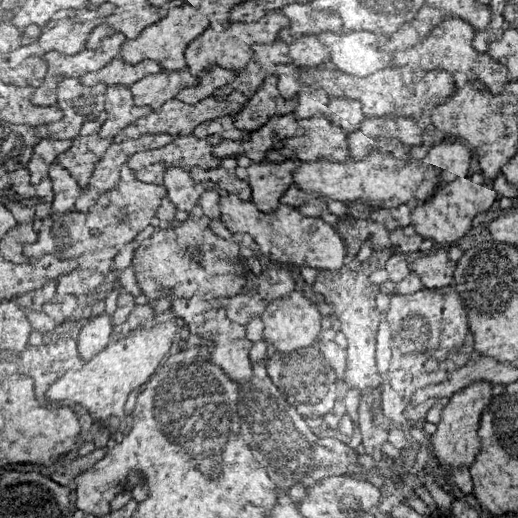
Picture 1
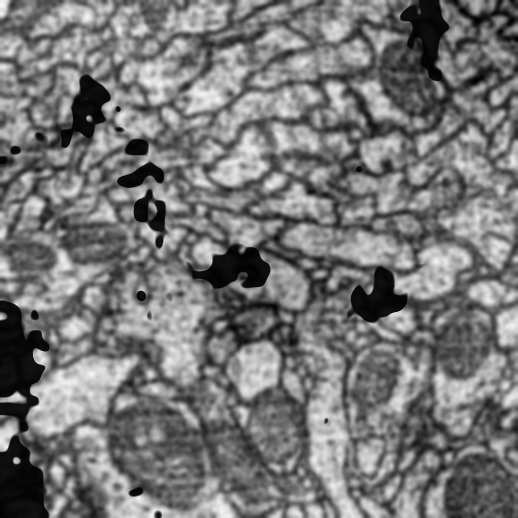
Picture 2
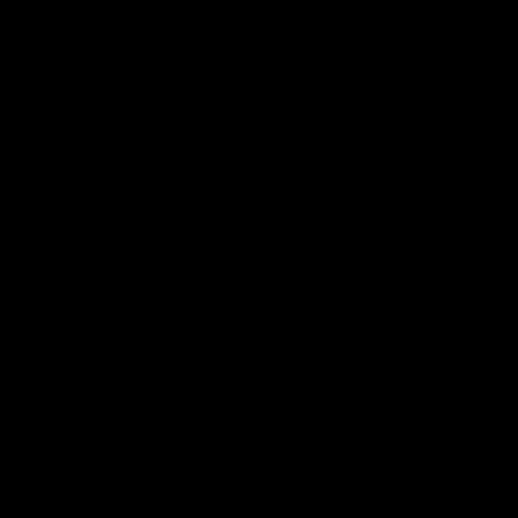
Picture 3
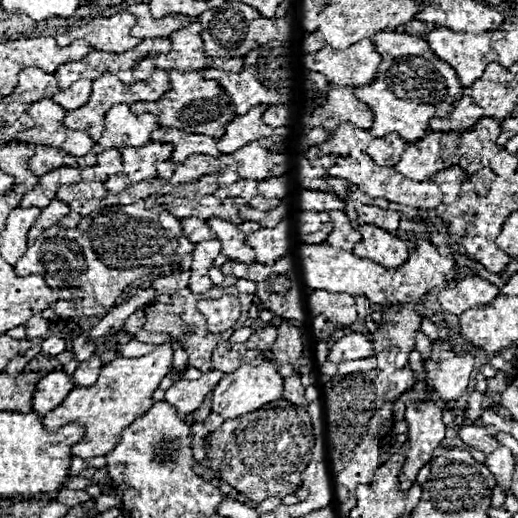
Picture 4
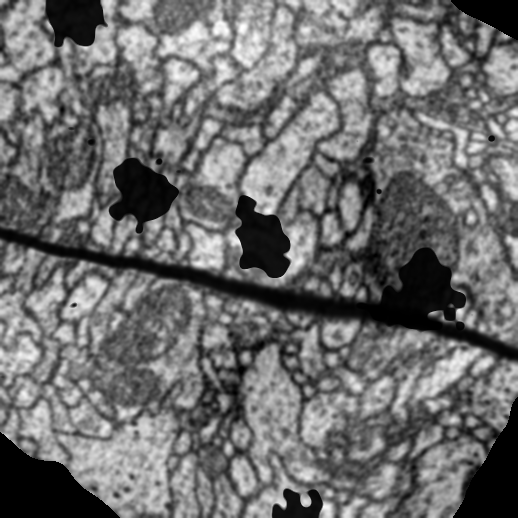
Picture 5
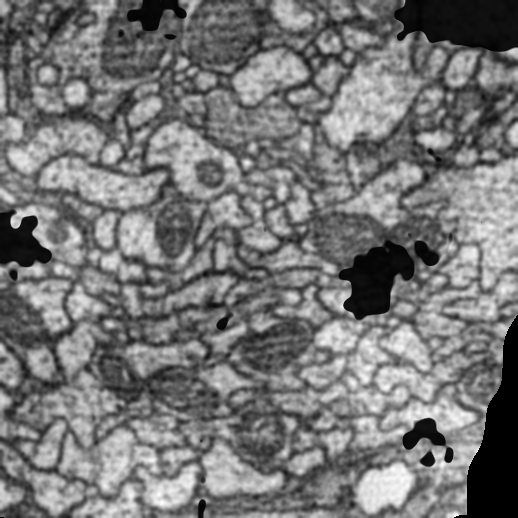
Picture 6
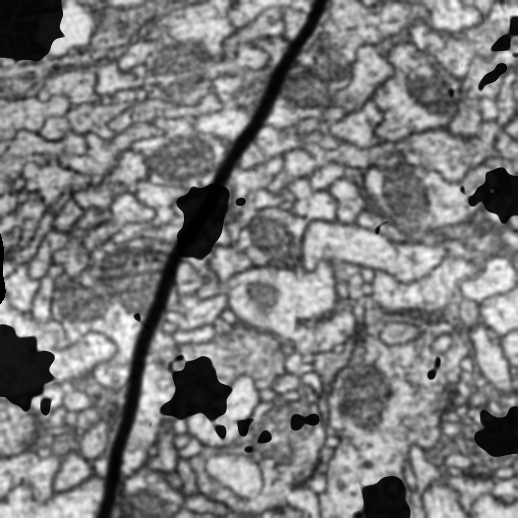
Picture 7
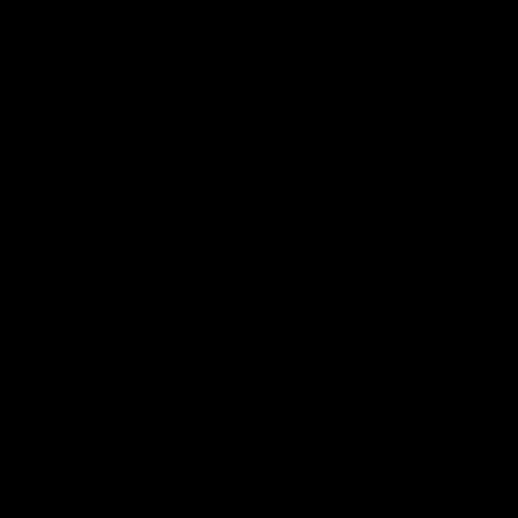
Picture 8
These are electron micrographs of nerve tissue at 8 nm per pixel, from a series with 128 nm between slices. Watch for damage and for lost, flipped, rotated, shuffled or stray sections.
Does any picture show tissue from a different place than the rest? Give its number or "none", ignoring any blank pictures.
none

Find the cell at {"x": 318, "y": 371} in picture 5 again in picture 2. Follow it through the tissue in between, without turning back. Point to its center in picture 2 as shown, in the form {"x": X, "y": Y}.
{"x": 157, "y": 388}

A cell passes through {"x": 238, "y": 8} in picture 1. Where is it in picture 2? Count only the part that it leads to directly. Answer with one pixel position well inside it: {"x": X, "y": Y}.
{"x": 357, "y": 55}

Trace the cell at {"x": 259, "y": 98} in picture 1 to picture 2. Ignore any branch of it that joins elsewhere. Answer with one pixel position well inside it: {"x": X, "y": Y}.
{"x": 248, "y": 161}

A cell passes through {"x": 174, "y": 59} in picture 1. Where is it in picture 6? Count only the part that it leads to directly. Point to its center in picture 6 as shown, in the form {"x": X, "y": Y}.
{"x": 188, "y": 394}

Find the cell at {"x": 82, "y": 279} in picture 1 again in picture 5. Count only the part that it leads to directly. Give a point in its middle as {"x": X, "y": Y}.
{"x": 150, "y": 344}

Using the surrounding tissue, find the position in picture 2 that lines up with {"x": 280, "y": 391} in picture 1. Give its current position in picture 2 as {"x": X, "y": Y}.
{"x": 249, "y": 436}

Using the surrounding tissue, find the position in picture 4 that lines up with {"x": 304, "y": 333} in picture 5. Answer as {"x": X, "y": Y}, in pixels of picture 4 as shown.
{"x": 207, "y": 373}

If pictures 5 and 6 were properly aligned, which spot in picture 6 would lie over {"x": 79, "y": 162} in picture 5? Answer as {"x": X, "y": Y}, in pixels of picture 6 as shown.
{"x": 196, "y": 391}

